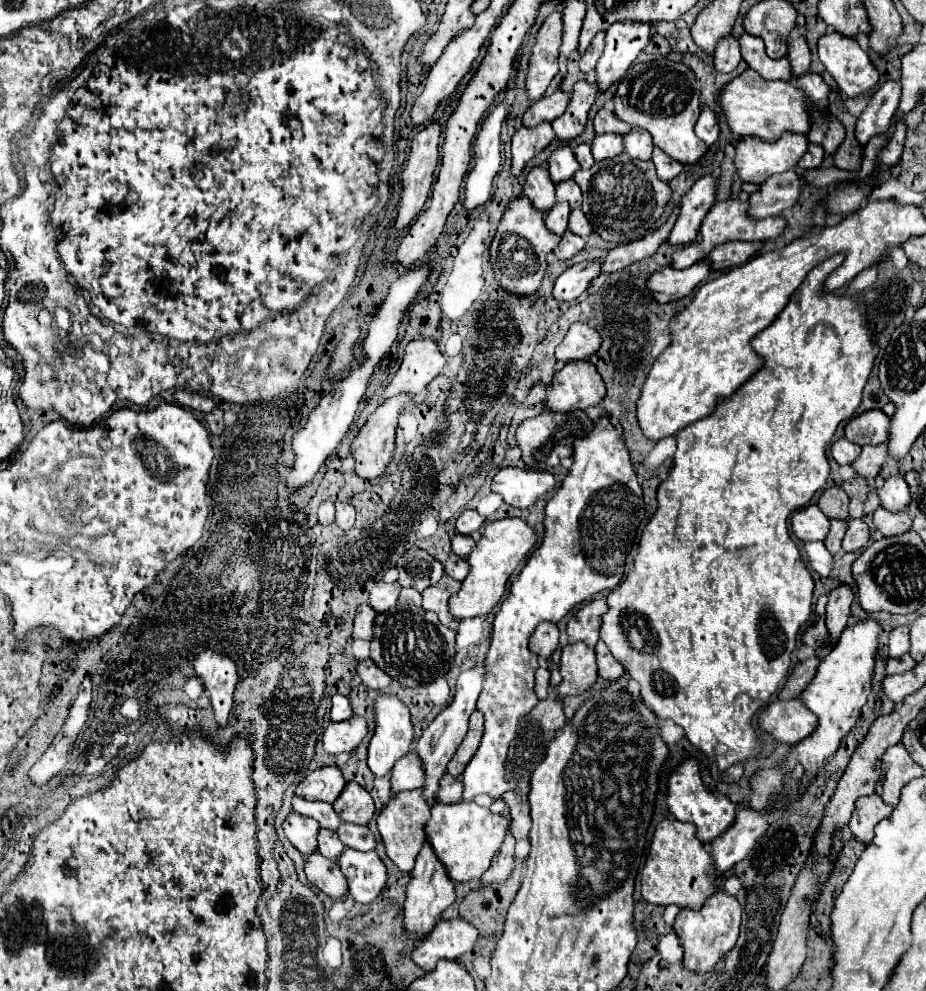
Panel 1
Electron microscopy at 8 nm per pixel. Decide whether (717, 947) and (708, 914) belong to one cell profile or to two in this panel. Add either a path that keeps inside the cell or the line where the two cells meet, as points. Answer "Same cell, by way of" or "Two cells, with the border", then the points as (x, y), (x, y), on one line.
Same cell, by way of (710, 950)

